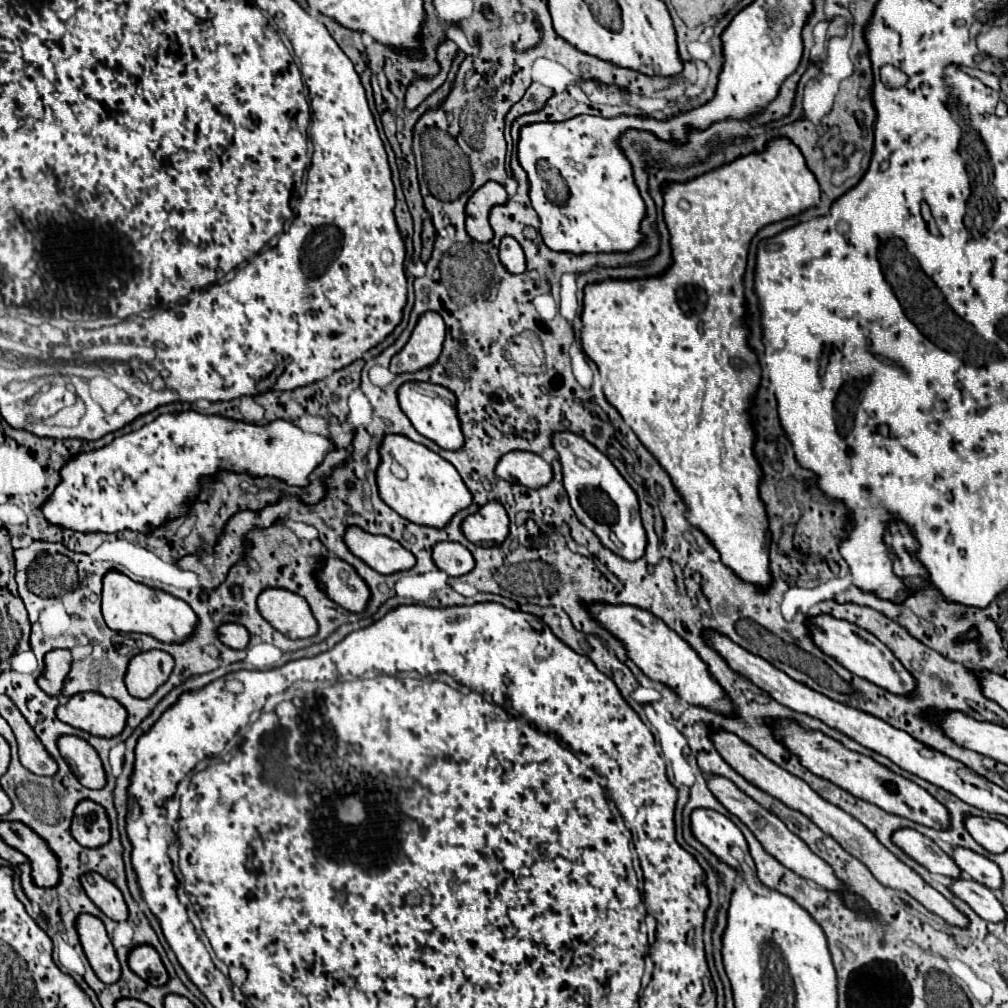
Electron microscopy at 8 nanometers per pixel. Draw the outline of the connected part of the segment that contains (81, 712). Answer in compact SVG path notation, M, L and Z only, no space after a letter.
M79 692L57 708L57 718L75 728L87 730L95 736L117 736L121 734L127 712L125 708L103 694L97 692Z

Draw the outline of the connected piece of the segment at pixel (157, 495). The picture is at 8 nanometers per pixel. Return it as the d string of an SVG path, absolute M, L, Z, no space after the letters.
M197 412L163 414L155 422L117 436L111 444L79 454L61 468L61 484L51 498L41 506L41 514L63 528L79 532L121 532L125 528L149 534L169 518L177 518L189 512L189 506L197 498L201 476L213 476L219 470L247 470L251 476L277 476L291 486L305 486L309 472L333 450L333 442L319 434L307 434L299 426L285 420L275 420L267 426L255 426L235 422L219 416L203 416Z

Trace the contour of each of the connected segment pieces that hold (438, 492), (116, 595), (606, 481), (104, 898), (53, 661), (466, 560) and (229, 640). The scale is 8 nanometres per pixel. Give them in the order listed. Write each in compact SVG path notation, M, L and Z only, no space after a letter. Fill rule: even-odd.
M387 434L381 440L379 456L381 456L381 462L379 462L377 474L375 474L379 496L389 508L393 508L403 518L407 518L415 524L443 528L455 512L459 512L471 504L471 494L469 494L467 486L463 484L459 472L453 468L453 464L449 464L447 460L443 460L439 454L431 452L423 444L417 444L411 438L401 436L401 434ZM391 460L399 462L407 470L405 480L399 480L391 472L391 468L389 468Z
M109 570L103 576L101 610L103 610L105 624L111 630L141 632L141 634L155 636L161 642L183 642L187 636L191 636L195 622L197 622L197 616L189 608L187 602L183 602L163 590L139 584L117 570Z
M555 432L551 436L551 444L559 454L559 462L563 468L563 486L567 490L571 508L575 510L581 524L595 532L603 546L623 556L625 560L641 558L647 538L633 488L625 482L625 478L609 462L609 458L593 444L589 444L583 436L573 432Z
M93 872L93 880L89 880L91 876L85 874L81 876L81 886L85 890L85 894L93 900L93 904L111 920L121 922L127 920L127 904L119 892L119 888L105 880L103 876L97 876L97 872Z
M51 650L45 654L45 668L37 678L37 684L47 694L59 694L63 688L63 680L71 666L71 652L69 650Z
M457 542L433 544L433 562L439 570L447 572L449 576L467 574L475 566L471 552Z
M221 624L221 628L217 628L217 636L221 636L221 642L229 648L243 650L249 644L249 632L241 624Z

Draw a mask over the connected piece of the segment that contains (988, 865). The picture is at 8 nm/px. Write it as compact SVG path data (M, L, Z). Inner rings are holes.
M953 848L951 858L961 868L961 872L967 874L969 878L981 882L987 888L1001 888L1001 870L989 858L969 848Z

